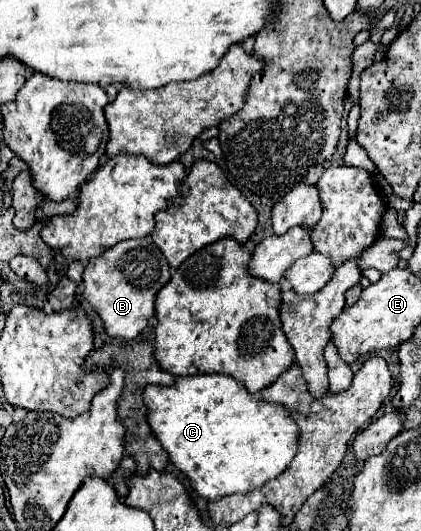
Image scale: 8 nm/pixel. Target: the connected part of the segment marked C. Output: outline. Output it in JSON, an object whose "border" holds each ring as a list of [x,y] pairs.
{"border":[[[227,375],[179,377],[171,387],[147,385],[143,389],[143,403],[147,407],[147,423],[171,463],[189,479],[193,491],[207,501],[263,487],[281,475],[297,453],[297,423],[293,423],[289,411],[273,403],[255,401],[239,381]]]}

